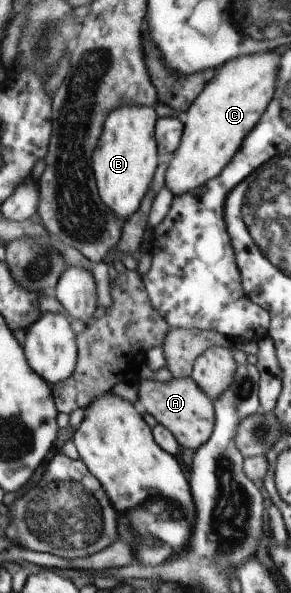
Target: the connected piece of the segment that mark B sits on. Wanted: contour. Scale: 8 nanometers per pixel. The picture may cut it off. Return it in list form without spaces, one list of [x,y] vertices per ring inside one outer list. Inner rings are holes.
[[[119,106],[106,117],[93,152],[92,168],[101,200],[123,222],[140,206],[153,182],[159,157],[155,137],[156,121],[154,106]]]

